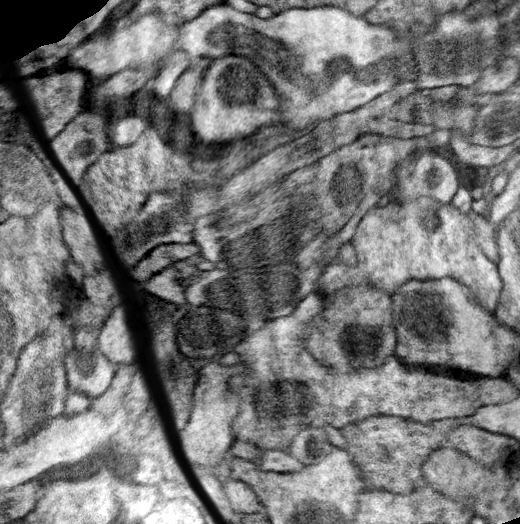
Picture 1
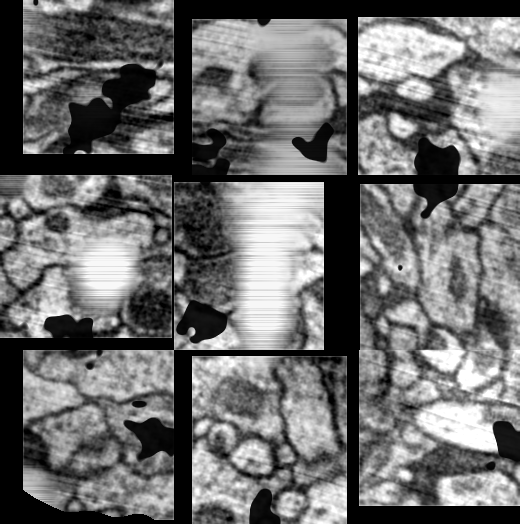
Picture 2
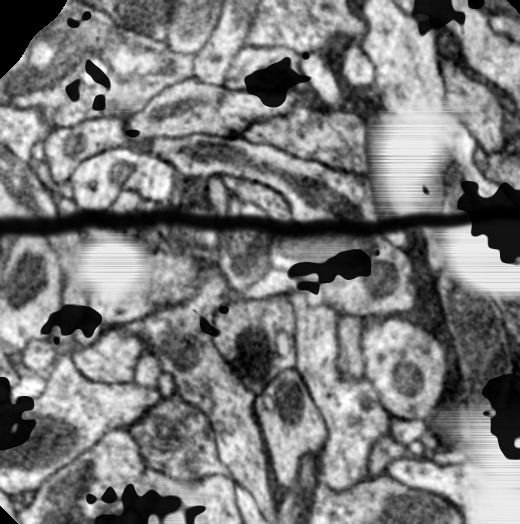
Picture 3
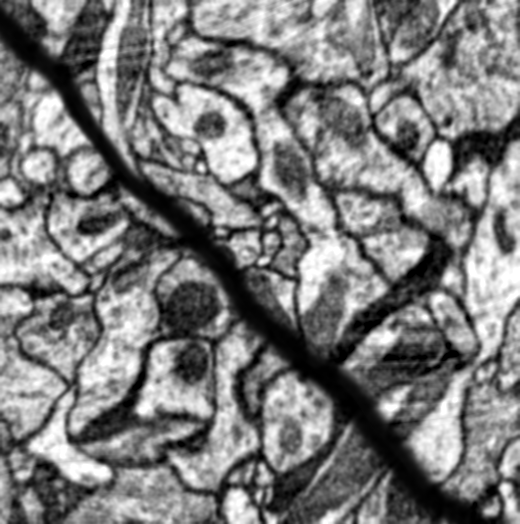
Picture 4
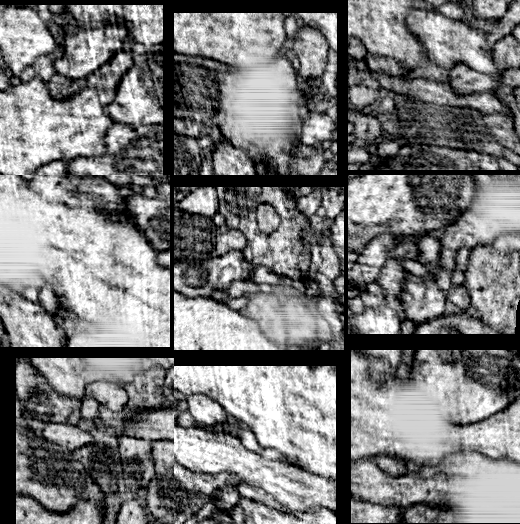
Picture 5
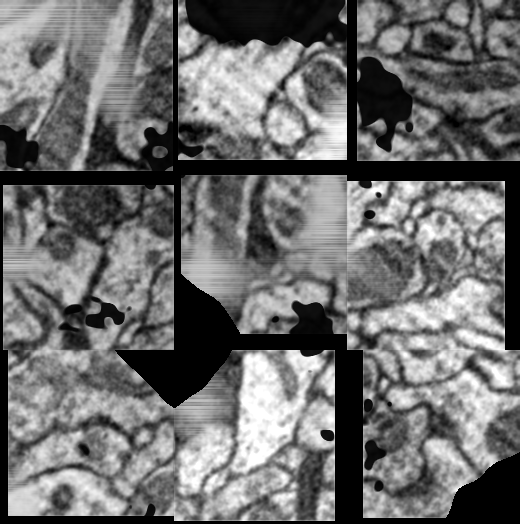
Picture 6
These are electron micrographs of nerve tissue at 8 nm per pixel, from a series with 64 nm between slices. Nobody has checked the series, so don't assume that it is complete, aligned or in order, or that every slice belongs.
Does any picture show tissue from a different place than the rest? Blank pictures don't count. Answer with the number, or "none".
5

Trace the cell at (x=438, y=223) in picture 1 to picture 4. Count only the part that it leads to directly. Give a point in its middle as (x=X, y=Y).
(x=206, y=466)

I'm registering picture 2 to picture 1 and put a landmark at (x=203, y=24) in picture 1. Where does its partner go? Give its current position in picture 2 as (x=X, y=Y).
(x=340, y=43)

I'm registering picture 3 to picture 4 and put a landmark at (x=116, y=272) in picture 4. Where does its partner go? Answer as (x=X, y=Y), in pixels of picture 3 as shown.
(x=175, y=362)

